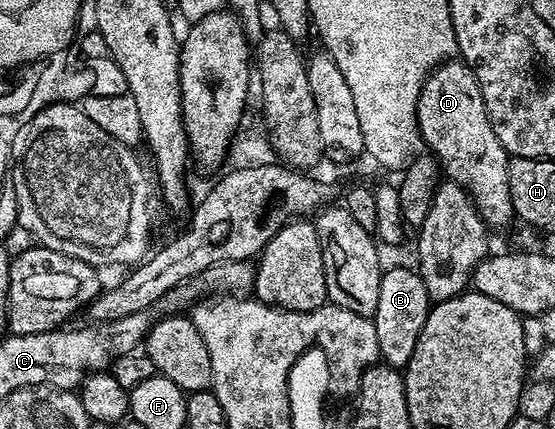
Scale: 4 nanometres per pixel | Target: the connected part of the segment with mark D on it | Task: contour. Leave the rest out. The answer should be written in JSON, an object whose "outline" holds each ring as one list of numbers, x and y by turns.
{"outline":[[445,61,434,67,426,77,418,97,416,110,416,128,424,139,424,146,438,160,443,174,451,182,463,187,464,192,472,198,478,209,484,226,489,229,504,227,513,222,516,210,510,201,510,181,508,180,508,160,506,149,502,149,502,141,494,134,494,125,490,125,490,117,486,113,486,101,482,101,482,89,478,89,478,77,462,61]]}

